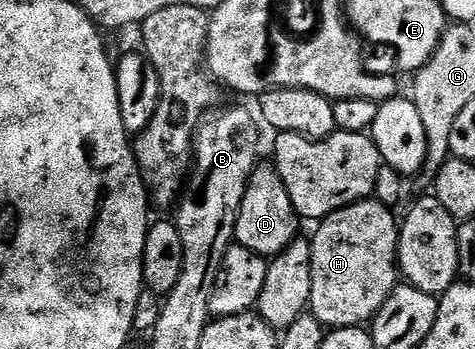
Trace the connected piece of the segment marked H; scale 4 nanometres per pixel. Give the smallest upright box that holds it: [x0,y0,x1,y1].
[310,200,400,328]

